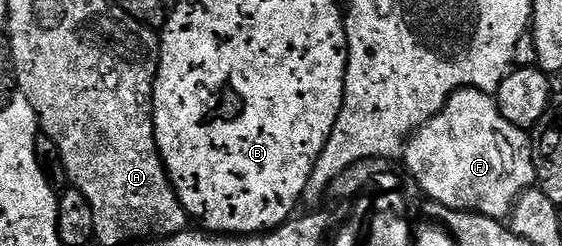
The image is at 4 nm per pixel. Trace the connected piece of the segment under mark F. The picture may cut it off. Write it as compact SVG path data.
M465 87L462 91L454 91L447 99L447 103L437 114L420 127L405 144L405 150L401 156L402 162L407 162L407 171L415 178L415 183L428 196L430 202L438 203L440 207L448 207L454 211L473 211L477 215L484 215L490 219L506 220L515 208L519 196L535 183L535 156L531 150L531 141L528 132L521 127L515 127L509 121L503 119L499 112L499 104L488 92L474 91L471 87Z

